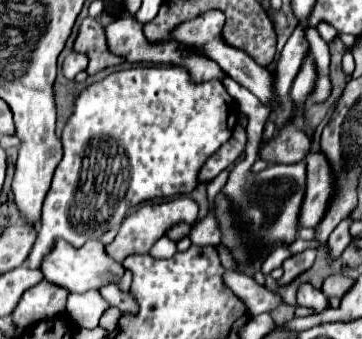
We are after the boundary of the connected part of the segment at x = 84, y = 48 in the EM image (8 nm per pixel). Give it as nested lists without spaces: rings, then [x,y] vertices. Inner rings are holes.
[[[90,16],[84,18],[80,24],[80,32],[74,42],[74,50],[88,54],[88,58],[90,58],[90,64],[86,68],[88,74],[96,74],[108,66],[124,62],[124,58],[110,54],[104,28]]]

